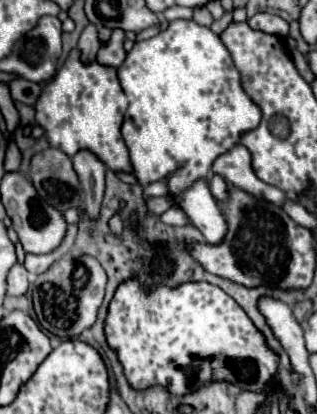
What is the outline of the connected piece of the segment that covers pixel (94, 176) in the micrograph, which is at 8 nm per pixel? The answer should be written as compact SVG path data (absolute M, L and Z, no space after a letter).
M81 149L73 155L73 167L81 179L83 191L85 191L85 211L91 221L99 217L101 199L105 191L105 165L95 157L95 153Z

